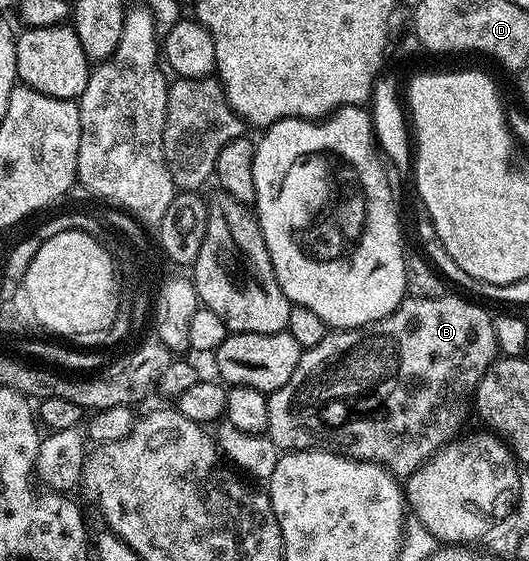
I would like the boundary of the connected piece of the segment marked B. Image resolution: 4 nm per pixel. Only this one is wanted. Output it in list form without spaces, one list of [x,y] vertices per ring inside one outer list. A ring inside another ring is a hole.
[[[448,293],[436,299],[404,298],[399,308],[376,323],[366,323],[363,327],[345,327],[328,330],[325,341],[306,348],[303,356],[297,361],[297,369],[293,369],[293,377],[281,389],[267,395],[269,405],[269,421],[266,436],[275,442],[280,452],[309,451],[312,449],[330,449],[336,453],[346,453],[352,459],[365,459],[369,463],[377,463],[387,468],[396,477],[412,475],[418,467],[423,466],[436,451],[446,443],[452,442],[464,430],[463,422],[467,419],[467,411],[472,410],[473,396],[481,377],[497,358],[495,334],[493,333],[493,315],[485,308],[478,307],[470,298],[458,299],[454,293]]]

